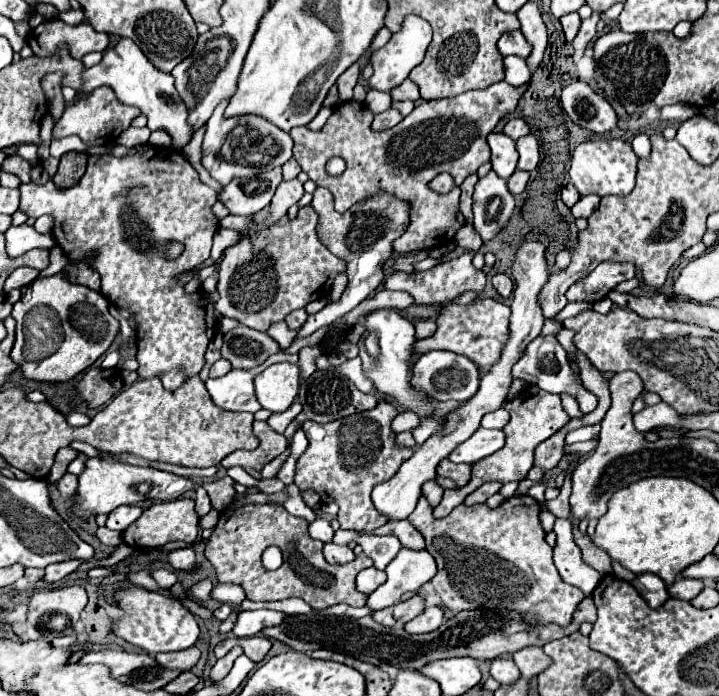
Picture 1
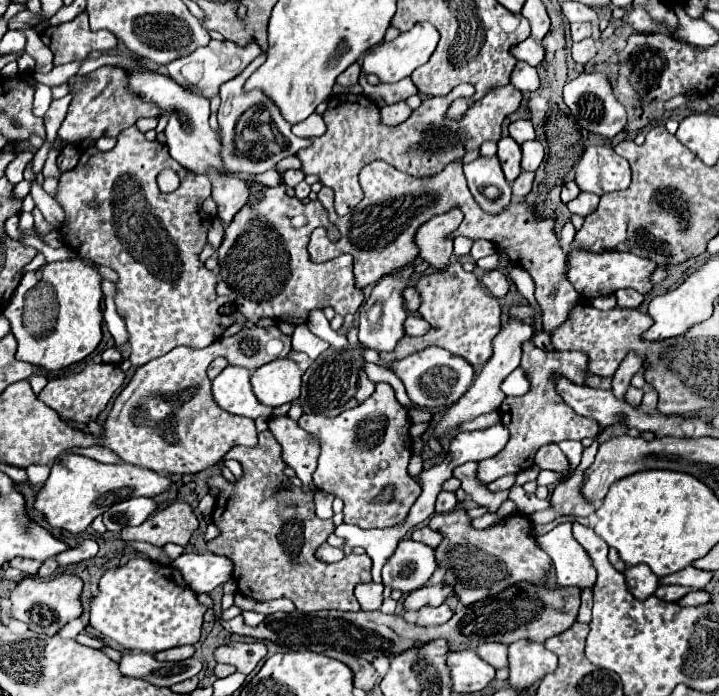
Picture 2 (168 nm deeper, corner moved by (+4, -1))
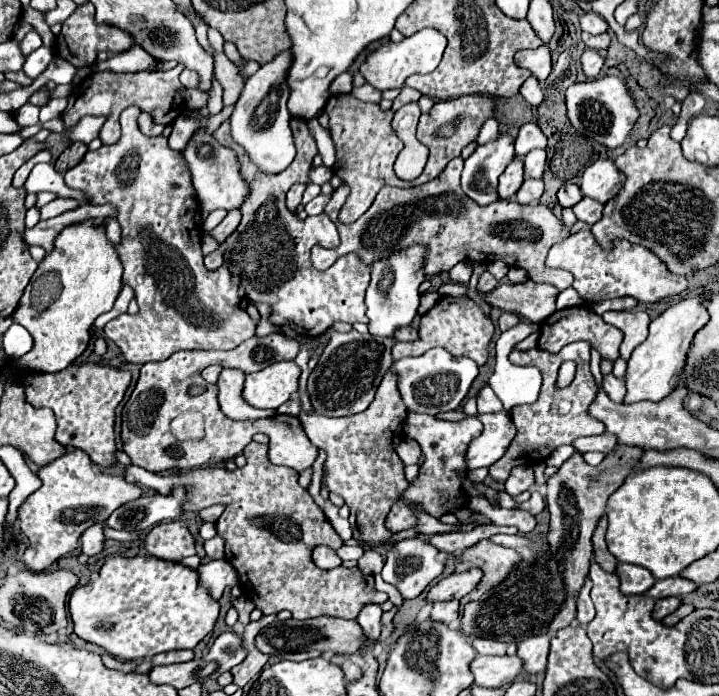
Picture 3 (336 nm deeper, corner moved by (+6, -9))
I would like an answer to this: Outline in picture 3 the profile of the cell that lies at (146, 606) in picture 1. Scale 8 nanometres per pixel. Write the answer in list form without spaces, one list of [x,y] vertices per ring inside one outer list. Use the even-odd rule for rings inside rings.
[[[110,557],[98,577],[70,593],[74,633],[116,659],[148,659],[172,649],[194,649],[216,625],[220,603],[200,587],[198,571],[178,561],[146,557]]]

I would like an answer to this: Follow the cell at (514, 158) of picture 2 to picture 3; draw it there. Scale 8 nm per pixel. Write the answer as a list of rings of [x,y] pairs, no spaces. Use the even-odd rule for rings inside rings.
[[[514,159],[514,163],[510,163],[510,167],[506,167],[506,171],[500,175],[498,197],[500,199],[510,199],[512,195],[516,195],[516,191],[522,185],[522,175],[524,175],[522,161],[520,159]]]

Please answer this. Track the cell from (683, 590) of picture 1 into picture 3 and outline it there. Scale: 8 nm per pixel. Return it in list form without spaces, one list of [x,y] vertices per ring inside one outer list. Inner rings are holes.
[[[666,597],[666,599],[660,599],[656,601],[656,607],[652,611],[652,617],[656,621],[662,621],[666,615],[670,615],[672,611],[676,611],[676,607],[680,605],[680,599],[678,597]]]

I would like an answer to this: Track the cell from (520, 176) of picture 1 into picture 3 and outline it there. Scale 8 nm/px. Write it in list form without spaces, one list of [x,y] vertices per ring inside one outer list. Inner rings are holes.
[[[524,179],[522,187],[516,193],[516,201],[518,203],[526,203],[526,205],[538,203],[540,197],[542,197],[542,193],[544,193],[542,179]]]

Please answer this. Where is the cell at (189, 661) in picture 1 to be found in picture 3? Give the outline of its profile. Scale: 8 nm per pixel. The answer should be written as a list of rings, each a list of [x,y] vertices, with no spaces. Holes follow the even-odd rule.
[[[166,651],[166,653],[158,653],[152,657],[154,665],[172,665],[172,663],[184,663],[190,661],[194,657],[192,651]]]

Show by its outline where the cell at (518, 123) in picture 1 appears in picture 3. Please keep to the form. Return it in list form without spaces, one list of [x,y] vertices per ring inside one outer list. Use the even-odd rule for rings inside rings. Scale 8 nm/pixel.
[[[526,123],[520,127],[520,133],[516,137],[516,155],[524,157],[528,151],[532,149],[546,149],[546,135],[542,133],[542,129],[536,123]]]

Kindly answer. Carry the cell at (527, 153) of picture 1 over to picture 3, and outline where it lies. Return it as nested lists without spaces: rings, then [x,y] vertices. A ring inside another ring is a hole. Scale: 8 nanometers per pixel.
[[[532,149],[524,157],[524,175],[526,177],[536,177],[540,179],[546,167],[546,151],[544,149]]]

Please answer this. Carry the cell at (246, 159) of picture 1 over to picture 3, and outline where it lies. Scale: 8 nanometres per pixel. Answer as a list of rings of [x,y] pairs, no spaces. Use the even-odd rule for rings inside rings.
[[[286,49],[278,53],[274,61],[262,65],[258,73],[246,81],[244,91],[230,117],[232,137],[248,151],[250,159],[264,173],[284,171],[296,155],[292,131],[290,131],[290,113],[286,107],[288,97],[290,97],[290,85],[288,85],[288,69],[292,65],[290,59],[292,59],[292,51]]]

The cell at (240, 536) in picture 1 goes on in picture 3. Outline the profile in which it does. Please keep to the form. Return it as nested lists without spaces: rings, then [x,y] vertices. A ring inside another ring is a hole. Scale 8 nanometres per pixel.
[[[250,443],[244,449],[248,459],[246,467],[228,471],[226,467],[204,467],[184,475],[158,475],[130,465],[126,477],[138,485],[154,491],[170,491],[170,487],[190,487],[190,501],[184,503],[185,511],[200,511],[224,503],[226,509],[216,521],[216,531],[224,539],[226,559],[240,575],[244,597],[252,599],[264,615],[288,609],[294,619],[312,617],[340,617],[356,619],[360,609],[368,603],[384,603],[386,593],[374,589],[374,577],[364,575],[360,569],[320,569],[310,559],[312,547],[330,545],[337,550],[344,545],[334,531],[324,511],[314,503],[312,495],[298,485],[298,471],[274,465],[268,459],[268,445]]]

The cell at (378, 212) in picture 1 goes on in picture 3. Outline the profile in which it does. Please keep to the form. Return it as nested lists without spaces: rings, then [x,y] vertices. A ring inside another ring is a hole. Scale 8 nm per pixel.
[[[452,159],[446,169],[420,187],[382,187],[378,191],[372,207],[354,223],[344,225],[338,221],[338,211],[342,209],[350,187],[340,185],[330,203],[326,205],[326,215],[336,223],[340,231],[340,245],[336,249],[314,247],[312,263],[316,269],[326,269],[322,263],[336,261],[348,251],[360,255],[368,265],[374,259],[382,259],[382,255],[390,255],[390,251],[398,251],[402,247],[410,247],[410,243],[426,243],[430,245],[430,255],[426,255],[426,275],[438,275],[450,271],[456,263],[470,259],[472,263],[490,263],[496,259],[506,261],[510,267],[522,267],[528,271],[528,277],[536,283],[550,283],[558,291],[564,291],[572,285],[570,271],[564,269],[548,269],[546,255],[552,245],[564,241],[570,231],[564,223],[546,207],[546,205],[520,205],[518,201],[506,199],[498,203],[490,203],[486,207],[474,203],[460,187],[460,173],[464,167],[464,159]]]

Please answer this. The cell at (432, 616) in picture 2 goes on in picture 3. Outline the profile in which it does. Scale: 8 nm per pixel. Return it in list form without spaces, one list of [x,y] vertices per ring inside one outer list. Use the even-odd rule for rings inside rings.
[[[452,599],[452,601],[438,601],[434,603],[434,609],[430,613],[430,617],[434,621],[442,621],[442,623],[452,623],[454,619],[458,619],[458,609],[460,609],[460,601]]]

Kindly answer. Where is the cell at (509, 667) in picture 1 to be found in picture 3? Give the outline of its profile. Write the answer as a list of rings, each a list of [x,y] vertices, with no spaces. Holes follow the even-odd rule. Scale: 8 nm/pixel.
[[[474,637],[474,649],[476,649],[478,655],[504,655],[506,653],[506,643],[496,641],[496,639]]]

